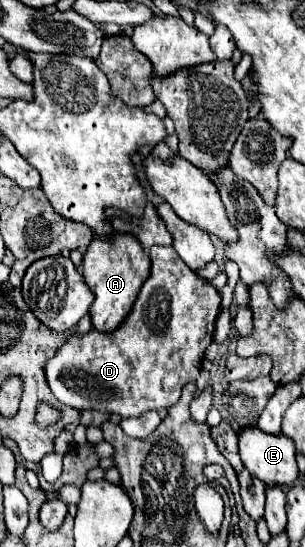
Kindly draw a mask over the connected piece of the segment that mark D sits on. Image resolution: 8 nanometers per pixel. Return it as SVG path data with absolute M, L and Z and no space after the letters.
M152 248L152 270L142 284L138 298L124 318L124 322L112 332L90 330L86 334L72 332L72 336L56 350L52 358L44 362L46 382L52 394L66 406L78 410L114 412L122 418L134 418L150 410L166 410L180 398L180 390L188 382L196 382L202 370L202 354L212 342L214 320L220 312L220 294L212 284L198 278L176 254L174 248Z

